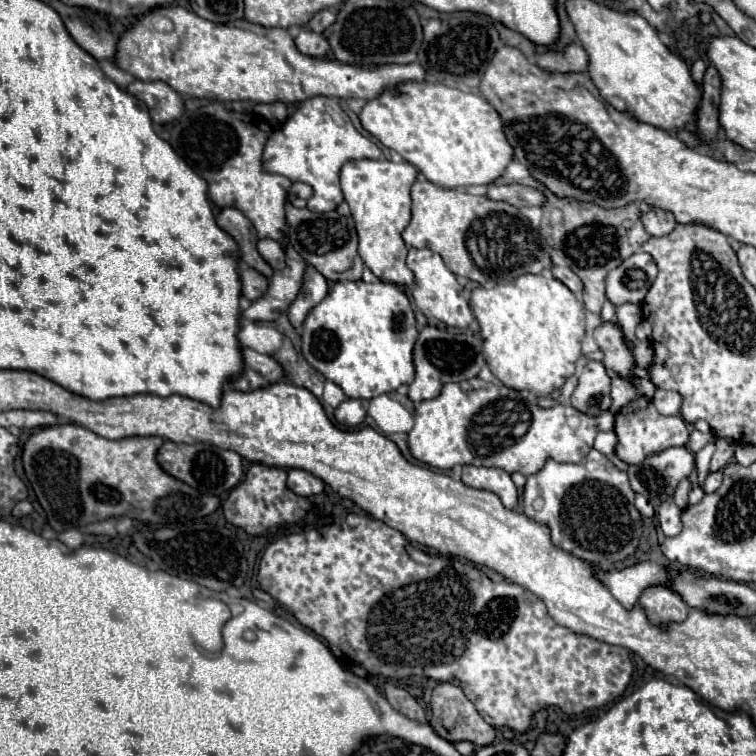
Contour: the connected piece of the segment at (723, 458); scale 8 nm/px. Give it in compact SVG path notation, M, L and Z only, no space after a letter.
M716 440L716 452L714 452L714 456L712 456L712 462L710 462L710 472L718 472L720 468L724 468L730 460L732 460L732 456L734 456L734 442L730 442L730 440Z

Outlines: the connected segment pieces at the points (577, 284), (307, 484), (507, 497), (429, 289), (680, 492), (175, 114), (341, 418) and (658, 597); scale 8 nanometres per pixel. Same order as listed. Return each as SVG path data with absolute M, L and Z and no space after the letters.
M554 266L552 274L554 274L554 278L558 278L562 284L566 284L574 294L582 294L582 292L584 292L582 280L580 280L570 268L566 268L566 266Z
M288 470L288 486L298 496L316 496L326 484L306 470Z
M464 466L462 482L470 488L482 488L482 490L494 492L508 510L514 510L518 504L518 488L514 486L510 474L500 468Z
M410 248L408 258L406 258L408 268L414 272L414 288L412 288L412 298L420 310L426 310L430 316L436 320L444 322L446 326L456 326L456 328L468 328L470 322L474 320L472 310L468 306L468 300L464 298L464 288L456 280L456 276L446 268L444 260L440 254L424 248Z
M690 480L682 482L682 486L678 486L676 494L674 494L674 502L680 510L686 510L688 508L688 492L690 492Z
M134 80L126 90L130 94L134 94L138 100L146 102L152 122L166 124L184 114L184 102L182 102L180 94L164 82Z
M344 400L336 412L334 412L338 424L354 428L358 424L362 424L364 416L366 416L366 400Z
M666 586L646 588L640 606L646 612L648 622L658 628L668 628L670 622L684 622L688 618L688 606Z

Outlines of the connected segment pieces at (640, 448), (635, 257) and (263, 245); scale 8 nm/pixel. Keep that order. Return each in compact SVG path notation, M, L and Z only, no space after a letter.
M646 398L634 400L628 406L624 406L616 414L614 432L618 434L618 446L616 456L624 460L626 464L638 464L646 454L652 454L654 450L664 450L668 446L684 446L688 442L688 426L680 416L662 416L656 412L654 404Z
M636 252L606 274L606 296L618 308L626 302L640 304L656 280L656 264L646 252Z
M260 240L260 242L258 242L258 252L262 254L262 258L264 258L274 270L282 270L282 266L286 266L284 248L282 248L276 240Z

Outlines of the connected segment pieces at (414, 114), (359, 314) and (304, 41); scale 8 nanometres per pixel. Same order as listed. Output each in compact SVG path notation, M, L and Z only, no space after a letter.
M412 80L388 86L380 96L366 100L358 118L366 132L444 188L492 184L514 156L498 112L482 96L444 84Z
M368 268L365 269L364 274L358 282L336 282L336 286L328 292L328 296L310 310L306 322L304 322L304 332L302 332L302 354L304 358L326 378L326 380L332 380L334 384L338 384L344 394L348 398L374 398L378 394L388 394L388 392L394 392L398 390L402 384L410 384L414 380L414 360L412 360L412 350L414 350L414 342L418 338L418 330L416 330L416 322L414 322L414 312L410 308L410 300L408 296L398 290L394 284L388 284L377 278Z
M304 28L300 30L300 34L296 36L294 42L302 54L312 56L312 58L324 58L330 52L330 46L322 34L314 34L314 32L308 32Z

